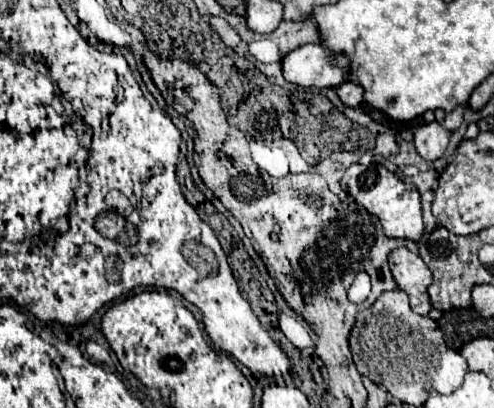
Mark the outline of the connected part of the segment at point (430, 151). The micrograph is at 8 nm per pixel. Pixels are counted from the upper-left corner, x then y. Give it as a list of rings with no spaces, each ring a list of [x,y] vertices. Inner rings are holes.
[[[437,121],[421,125],[415,131],[415,149],[423,159],[435,161],[445,153],[447,143],[449,143],[449,135],[451,133],[447,129],[443,129]]]

